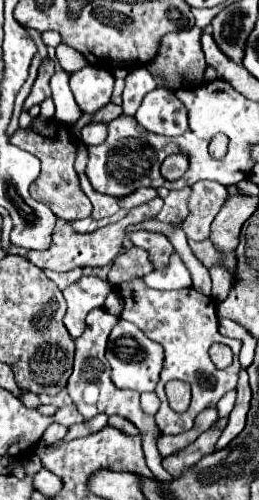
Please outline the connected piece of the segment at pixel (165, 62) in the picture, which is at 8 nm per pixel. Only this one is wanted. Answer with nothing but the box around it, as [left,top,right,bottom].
[143,30,205,90]

